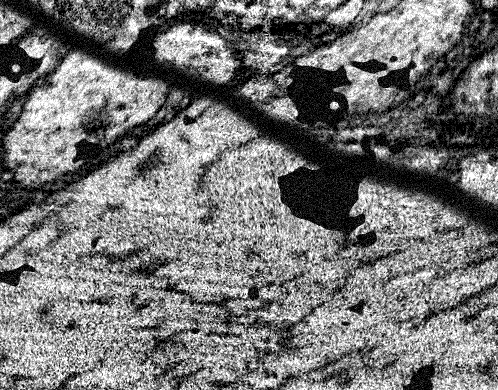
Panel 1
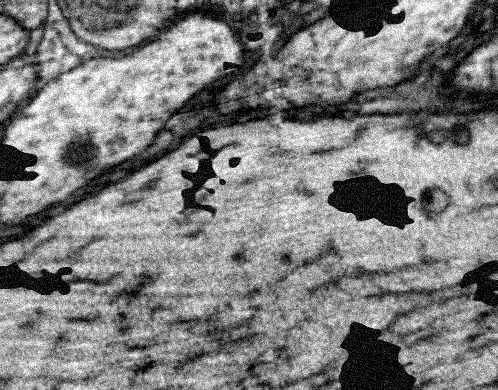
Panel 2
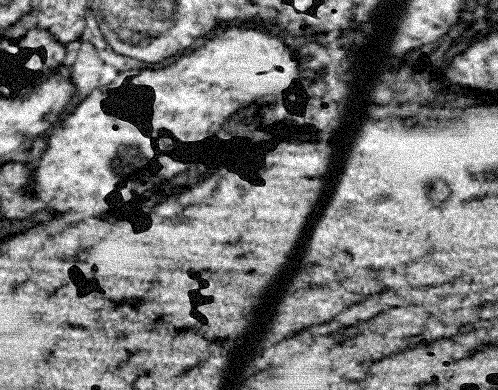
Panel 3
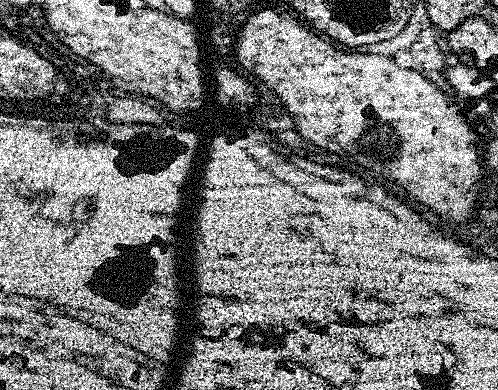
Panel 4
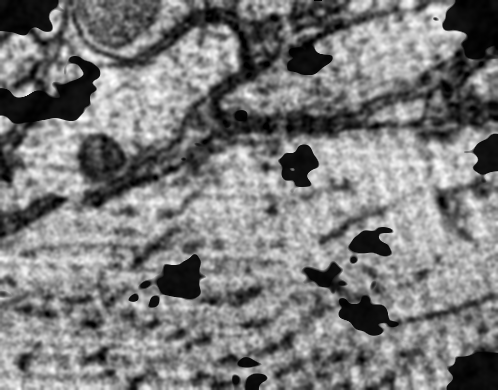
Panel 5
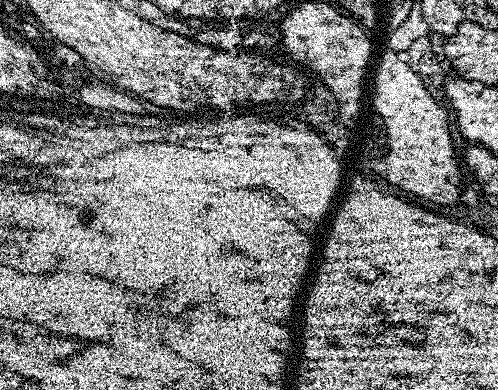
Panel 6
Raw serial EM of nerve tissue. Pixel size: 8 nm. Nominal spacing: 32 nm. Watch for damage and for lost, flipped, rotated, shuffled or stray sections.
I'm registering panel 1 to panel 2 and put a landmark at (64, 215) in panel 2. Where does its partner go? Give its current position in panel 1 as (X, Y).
(80, 182)

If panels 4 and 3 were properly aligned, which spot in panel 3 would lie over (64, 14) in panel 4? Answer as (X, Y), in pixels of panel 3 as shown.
(439, 5)

